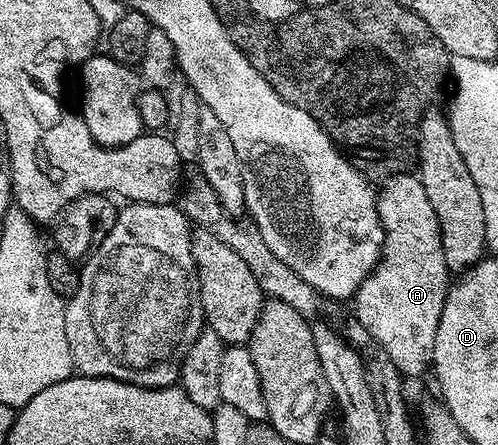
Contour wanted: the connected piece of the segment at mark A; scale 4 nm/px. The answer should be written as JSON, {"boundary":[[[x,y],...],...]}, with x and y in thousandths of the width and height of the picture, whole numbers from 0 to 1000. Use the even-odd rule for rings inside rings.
{"boundary":[[[825,387],[803,389],[769,409],[755,438],[755,463],[771,512],[771,571],[763,575],[755,607],[719,645],[711,670],[711,717],[727,726],[727,735],[735,735],[747,757],[747,773],[779,804],[785,827],[797,829],[813,849],[835,847],[841,838],[857,840],[867,818],[880,717],[888,717],[888,690],[896,681],[904,638],[896,573],[888,573],[880,483],[871,483],[871,465],[855,438],[855,420],[847,420],[841,396]]]}

